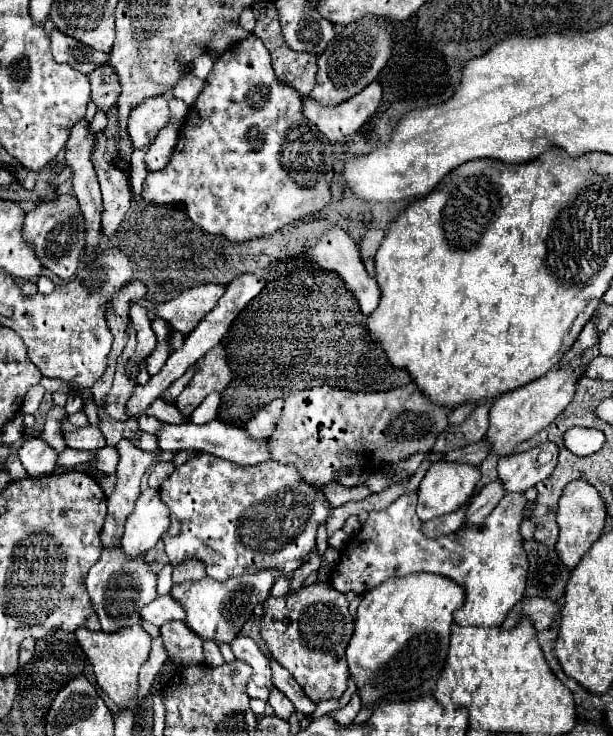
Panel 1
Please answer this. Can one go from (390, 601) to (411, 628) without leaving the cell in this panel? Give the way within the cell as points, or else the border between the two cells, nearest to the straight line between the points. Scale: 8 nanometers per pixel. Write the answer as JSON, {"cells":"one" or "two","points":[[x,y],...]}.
{"cells":"one","points":[[403,630]]}

